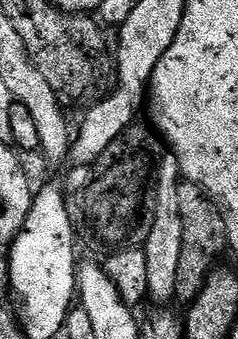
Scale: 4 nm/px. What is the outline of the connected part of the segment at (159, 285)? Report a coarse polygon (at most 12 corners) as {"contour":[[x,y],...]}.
{"contour":[[160,158],[155,223],[143,246],[149,297],[177,296],[183,255],[183,181]]}

